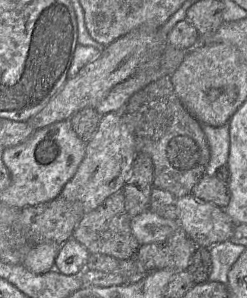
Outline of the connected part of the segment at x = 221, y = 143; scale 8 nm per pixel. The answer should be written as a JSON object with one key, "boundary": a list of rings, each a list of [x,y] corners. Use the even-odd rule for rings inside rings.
{"boundary":[[[226,123],[217,127],[202,124],[202,130],[206,136],[210,150],[205,174],[214,176],[218,168],[227,165],[230,146],[229,124]]]}

